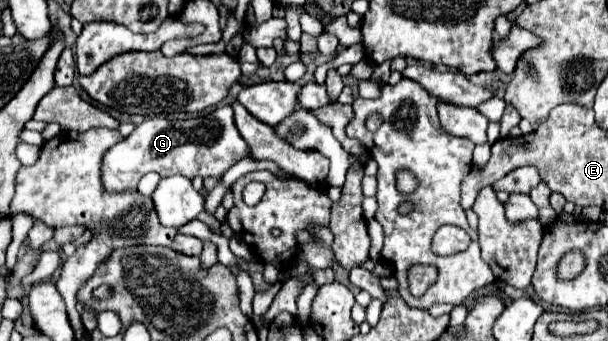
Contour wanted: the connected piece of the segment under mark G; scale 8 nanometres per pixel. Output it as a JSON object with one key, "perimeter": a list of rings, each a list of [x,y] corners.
{"perimeter":[[[223,105],[205,117],[193,117],[187,121],[147,119],[121,143],[113,145],[103,159],[103,185],[107,191],[137,189],[139,179],[145,173],[185,175],[193,177],[223,177],[223,173],[237,161],[249,157],[249,147],[241,139],[235,121],[233,107]]]}

